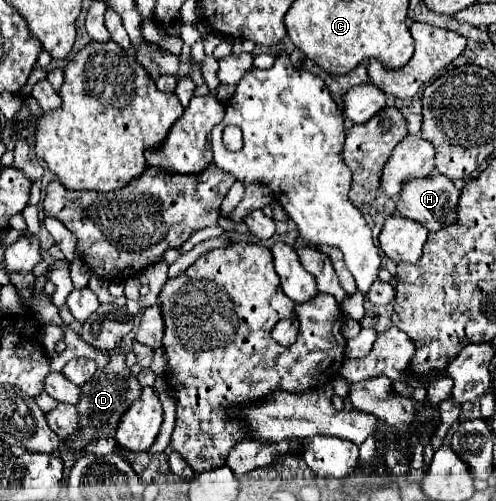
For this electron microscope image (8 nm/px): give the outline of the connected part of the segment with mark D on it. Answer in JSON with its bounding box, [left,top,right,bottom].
[63,351,143,455]

